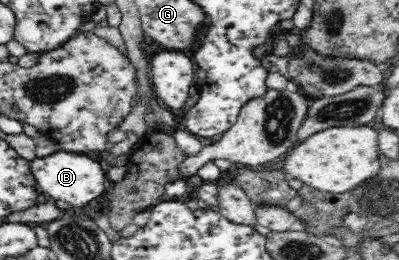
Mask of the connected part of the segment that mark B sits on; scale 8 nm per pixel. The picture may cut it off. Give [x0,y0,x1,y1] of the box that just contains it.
[29,151,107,209]

